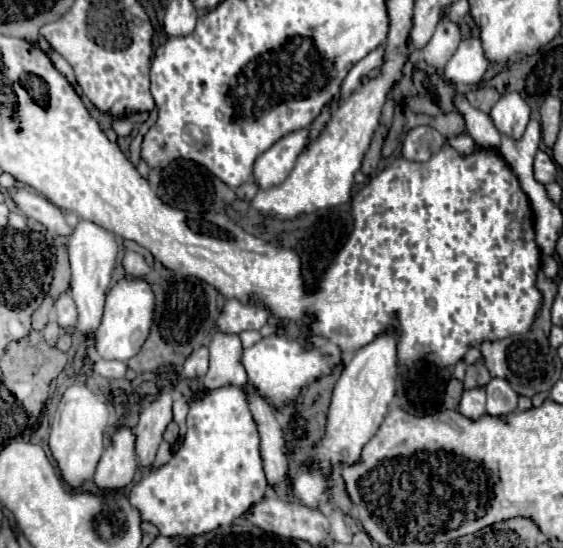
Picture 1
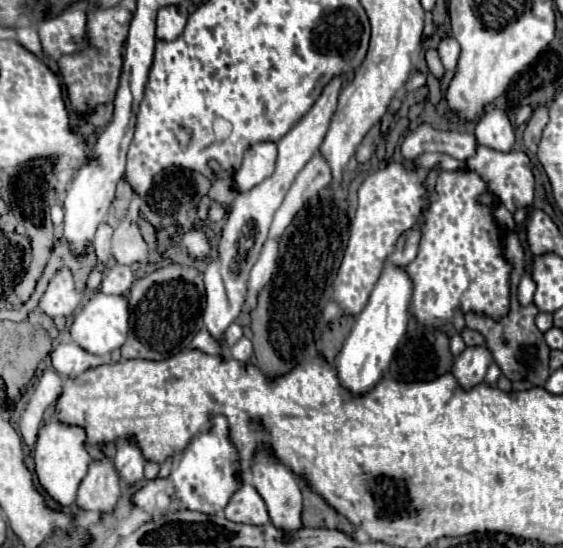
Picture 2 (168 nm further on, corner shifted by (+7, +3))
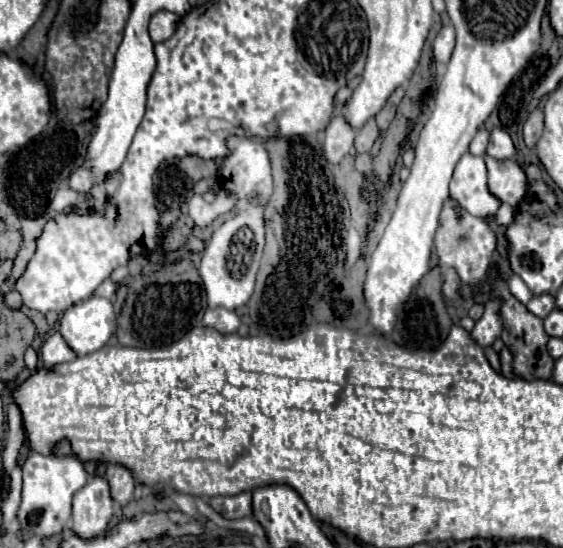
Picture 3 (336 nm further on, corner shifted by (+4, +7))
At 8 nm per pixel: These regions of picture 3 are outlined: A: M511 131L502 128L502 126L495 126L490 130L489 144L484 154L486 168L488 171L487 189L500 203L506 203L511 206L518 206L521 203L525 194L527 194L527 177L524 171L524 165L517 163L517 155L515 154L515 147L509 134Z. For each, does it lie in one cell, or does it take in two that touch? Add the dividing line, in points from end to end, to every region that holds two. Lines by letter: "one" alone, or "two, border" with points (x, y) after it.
A: two, border (486, 154), (499, 160), (506, 158), (516, 159)

